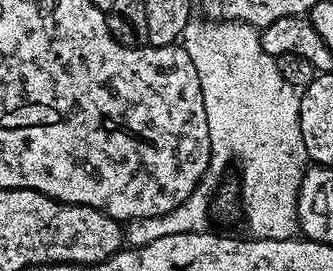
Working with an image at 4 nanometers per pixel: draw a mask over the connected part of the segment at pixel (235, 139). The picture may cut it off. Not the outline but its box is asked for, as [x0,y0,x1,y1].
[123,17,310,247]

